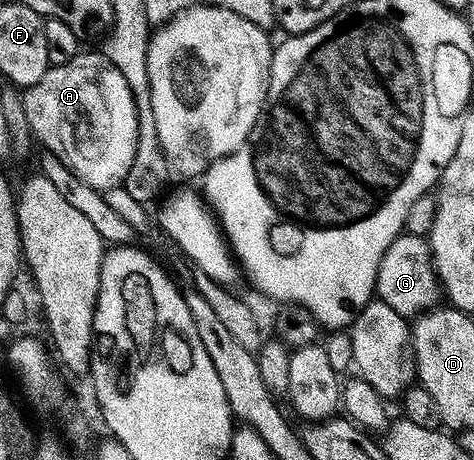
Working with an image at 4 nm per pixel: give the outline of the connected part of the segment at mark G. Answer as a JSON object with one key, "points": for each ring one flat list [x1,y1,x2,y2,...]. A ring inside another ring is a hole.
{"points":[[405,231,388,246,387,252,379,263,375,293,378,300,383,301,404,317,418,316,440,302,440,283,433,267,432,251,424,236]]}

